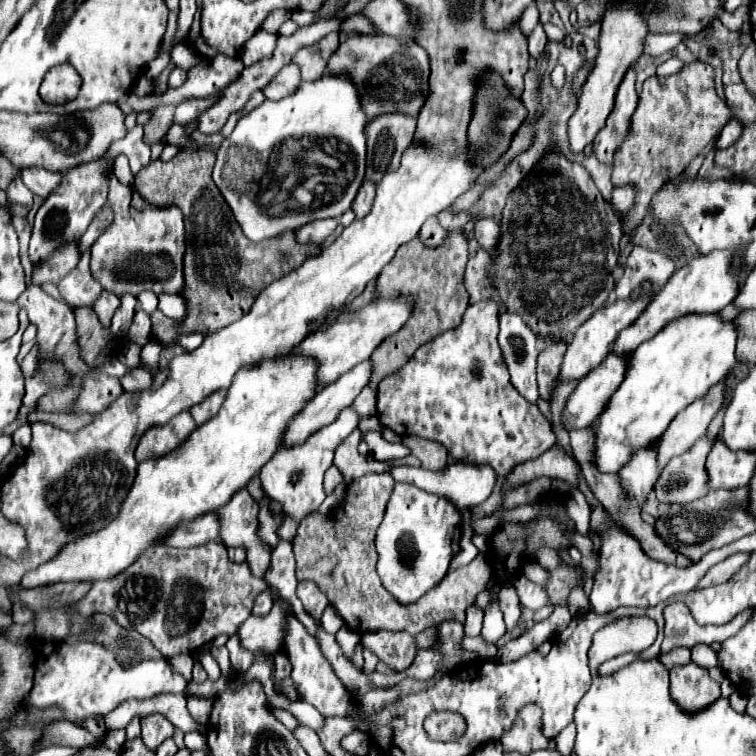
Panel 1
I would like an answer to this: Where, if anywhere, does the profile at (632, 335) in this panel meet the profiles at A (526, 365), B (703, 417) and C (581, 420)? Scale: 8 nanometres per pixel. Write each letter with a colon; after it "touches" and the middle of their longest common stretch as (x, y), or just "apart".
A: apart
B: apart
C: touches (620, 354)

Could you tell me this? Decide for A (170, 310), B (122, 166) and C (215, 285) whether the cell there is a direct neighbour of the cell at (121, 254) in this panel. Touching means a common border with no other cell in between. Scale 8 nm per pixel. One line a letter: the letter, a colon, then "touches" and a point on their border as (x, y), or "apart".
A: touches (171, 293)
B: touches (121, 181)
C: touches (183, 228)

